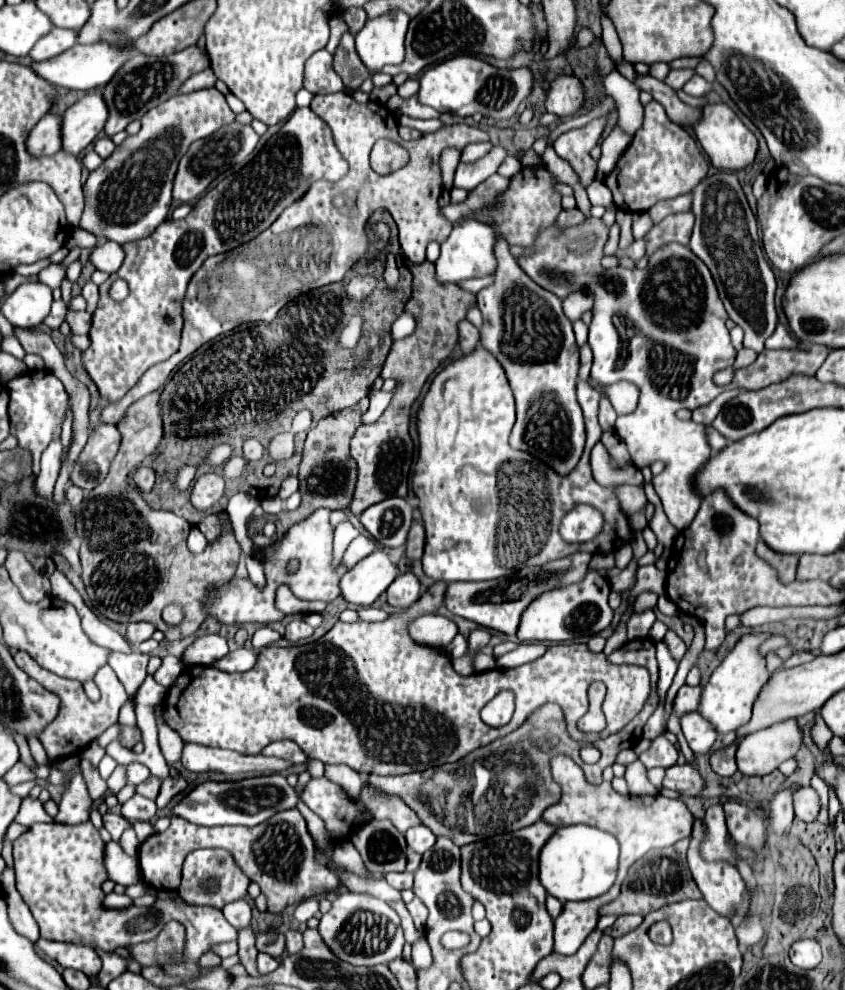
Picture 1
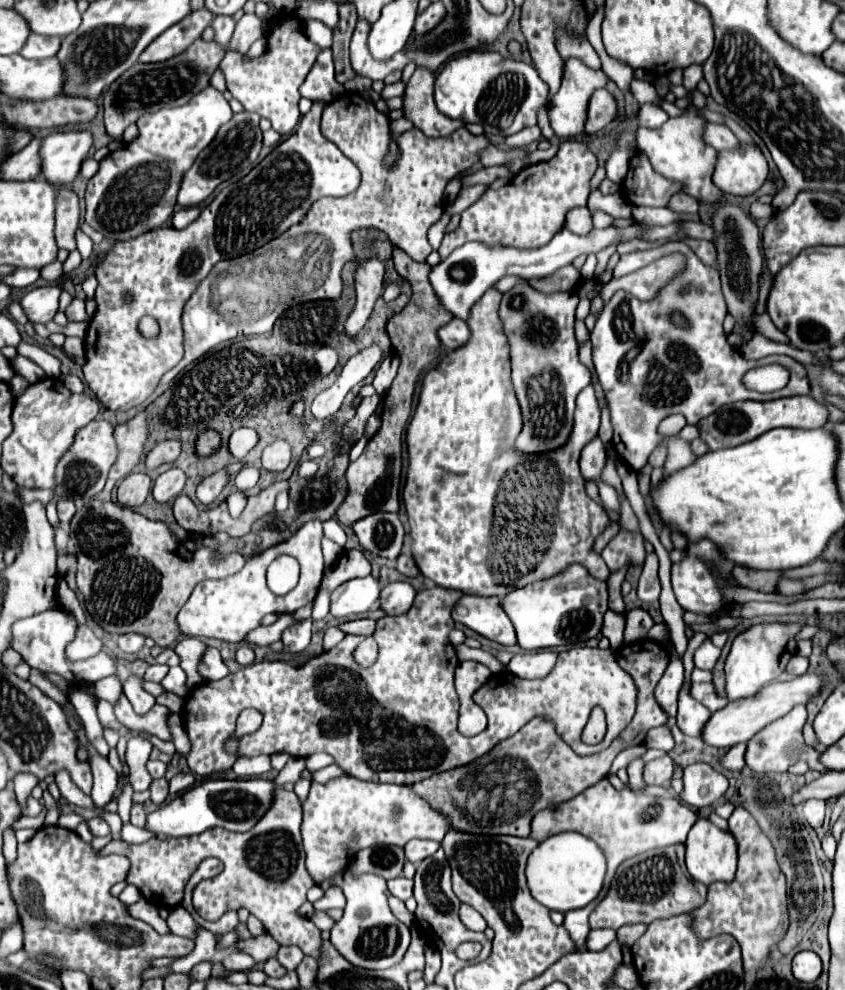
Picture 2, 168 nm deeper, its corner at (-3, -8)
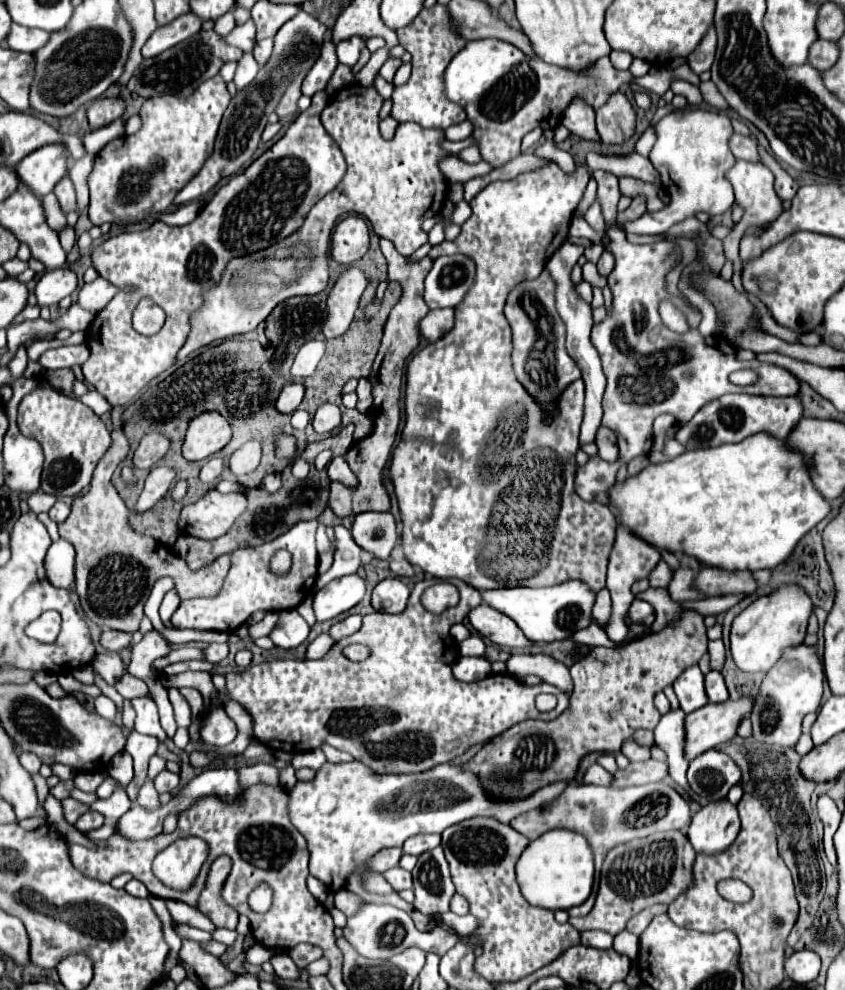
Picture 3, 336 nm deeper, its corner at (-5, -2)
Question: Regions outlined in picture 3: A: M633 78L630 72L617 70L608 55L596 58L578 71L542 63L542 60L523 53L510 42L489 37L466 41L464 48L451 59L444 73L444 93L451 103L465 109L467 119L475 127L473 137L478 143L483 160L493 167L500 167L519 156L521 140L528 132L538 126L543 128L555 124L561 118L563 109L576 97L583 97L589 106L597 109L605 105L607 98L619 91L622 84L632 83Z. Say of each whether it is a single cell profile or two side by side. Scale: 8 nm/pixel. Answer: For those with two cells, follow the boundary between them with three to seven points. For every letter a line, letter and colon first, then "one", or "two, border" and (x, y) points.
A: one

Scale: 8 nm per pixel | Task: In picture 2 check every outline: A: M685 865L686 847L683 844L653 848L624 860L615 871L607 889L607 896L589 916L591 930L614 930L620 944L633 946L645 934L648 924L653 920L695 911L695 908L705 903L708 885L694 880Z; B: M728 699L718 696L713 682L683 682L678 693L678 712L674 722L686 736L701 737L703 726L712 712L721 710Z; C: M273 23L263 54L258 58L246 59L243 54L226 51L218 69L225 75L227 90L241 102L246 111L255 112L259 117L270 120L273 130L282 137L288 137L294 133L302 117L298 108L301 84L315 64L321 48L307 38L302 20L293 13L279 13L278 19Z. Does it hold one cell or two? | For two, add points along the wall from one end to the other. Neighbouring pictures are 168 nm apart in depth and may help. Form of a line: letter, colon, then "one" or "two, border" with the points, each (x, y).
A: two, border (647, 925), (642, 922), (629, 923), (621, 925), (615, 930)
B: two, border (692, 683), (690, 687), (691, 694), (711, 712)
C: one

